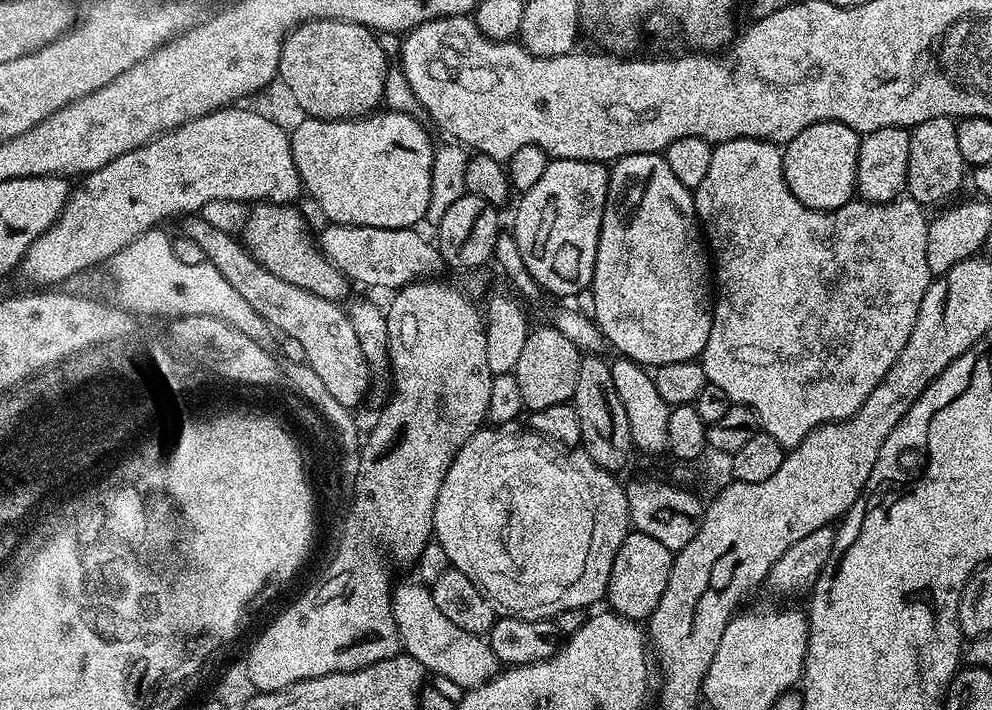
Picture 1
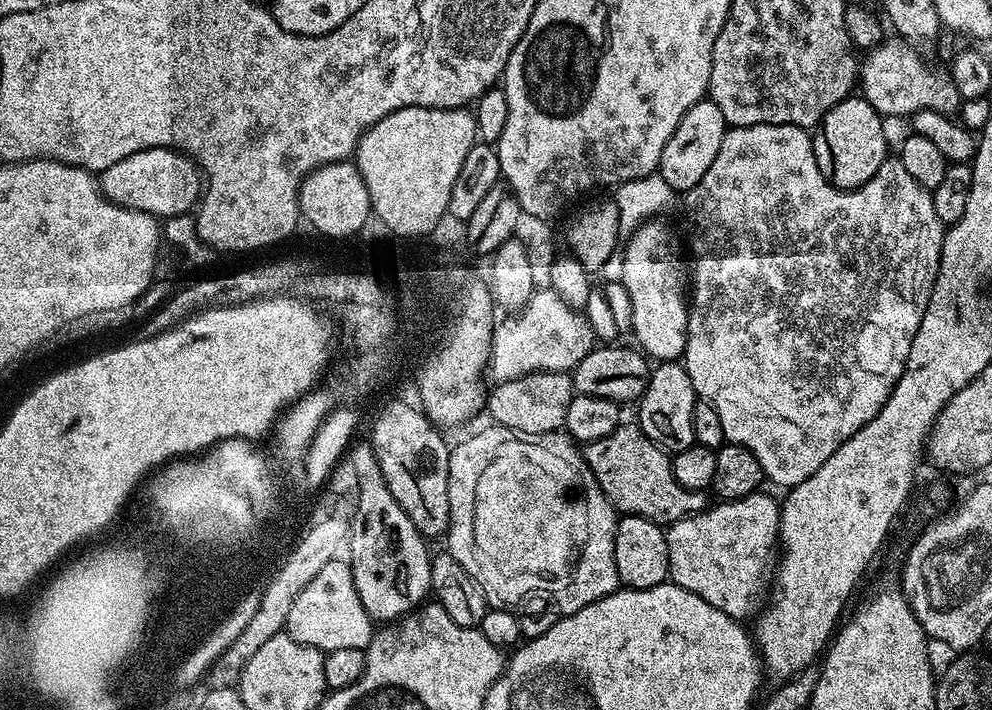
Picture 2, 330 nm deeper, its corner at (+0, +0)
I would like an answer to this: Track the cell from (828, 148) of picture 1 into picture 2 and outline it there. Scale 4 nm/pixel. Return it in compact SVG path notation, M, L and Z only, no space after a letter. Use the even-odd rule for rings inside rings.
M856 94L838 102L838 106L831 108L820 119L819 125L812 136L812 149L814 150L814 158L818 162L818 170L822 170L822 174L828 179L829 184L833 184L835 188L845 190L860 188L876 173L878 166L882 166L882 162L889 155L888 140L884 137L883 123L885 124L885 121L880 113L874 110L874 106L870 106L868 100Z

